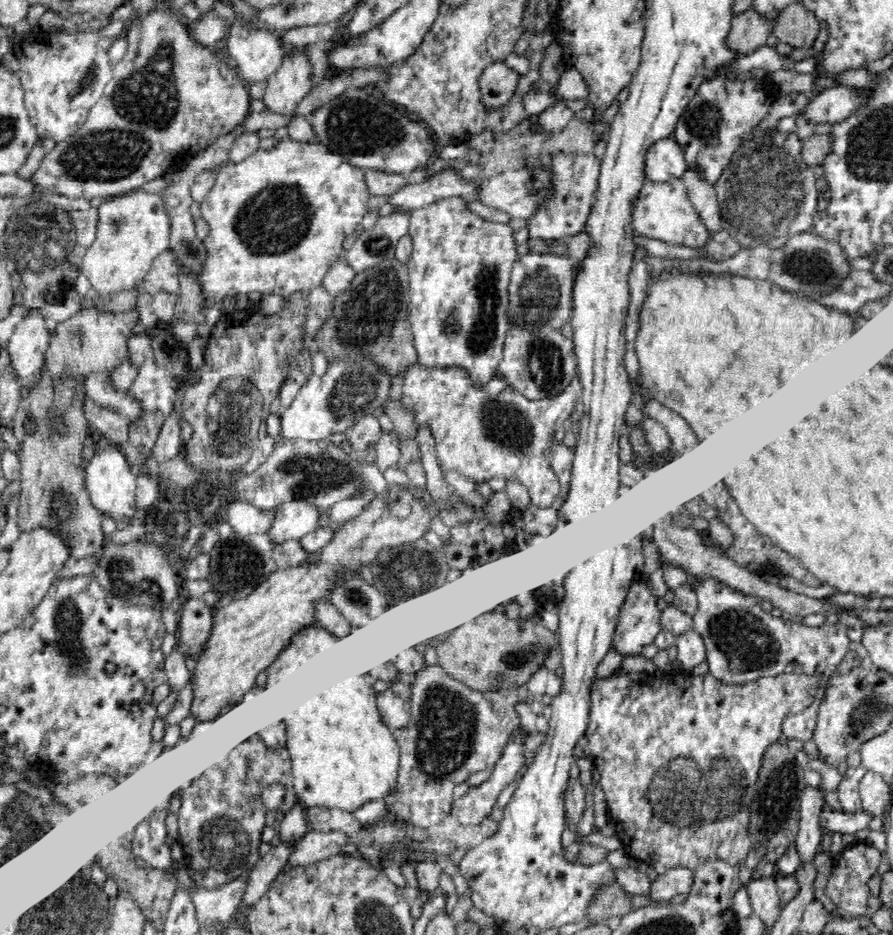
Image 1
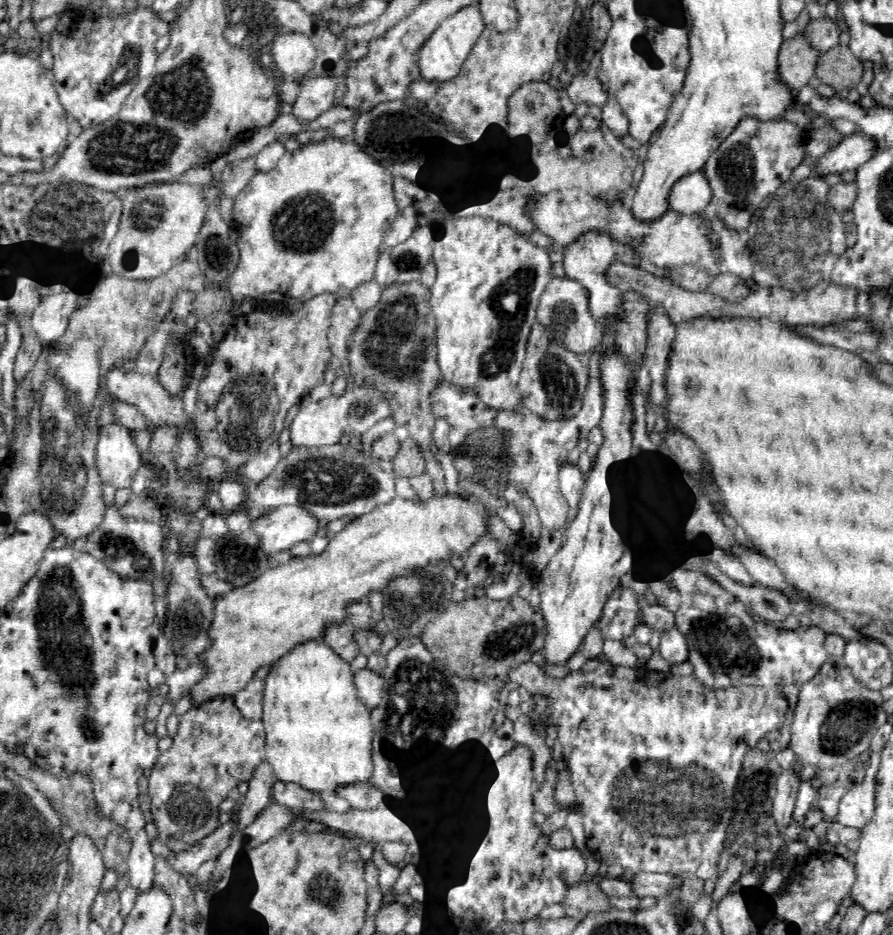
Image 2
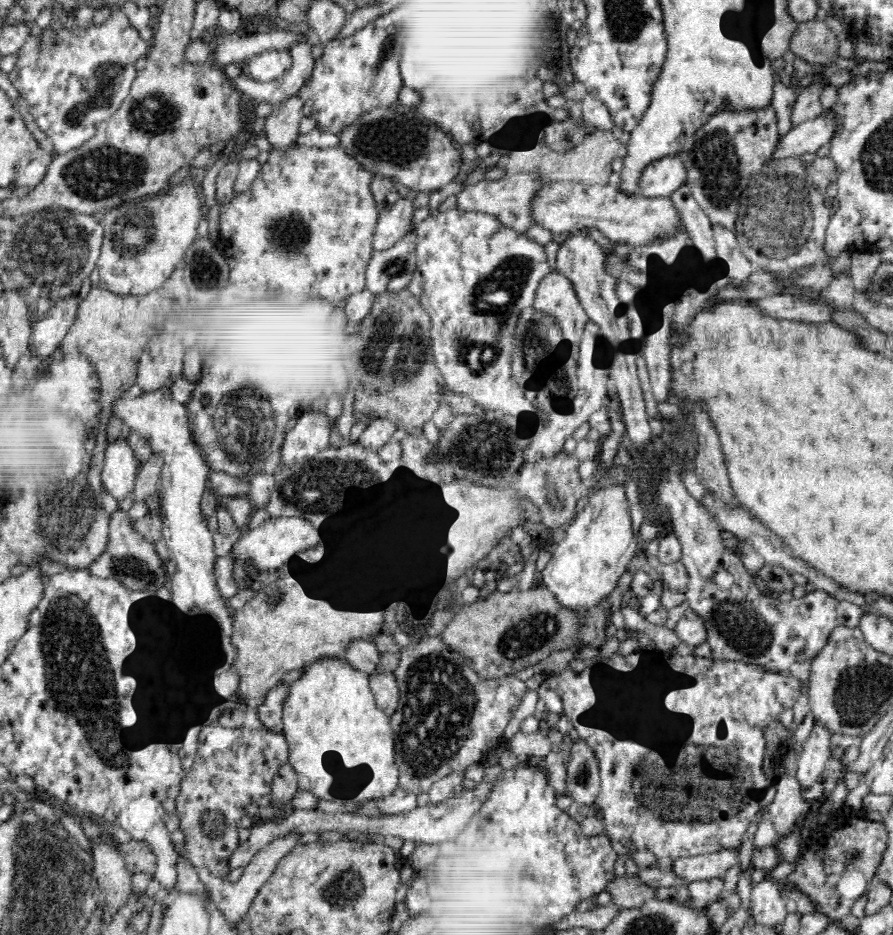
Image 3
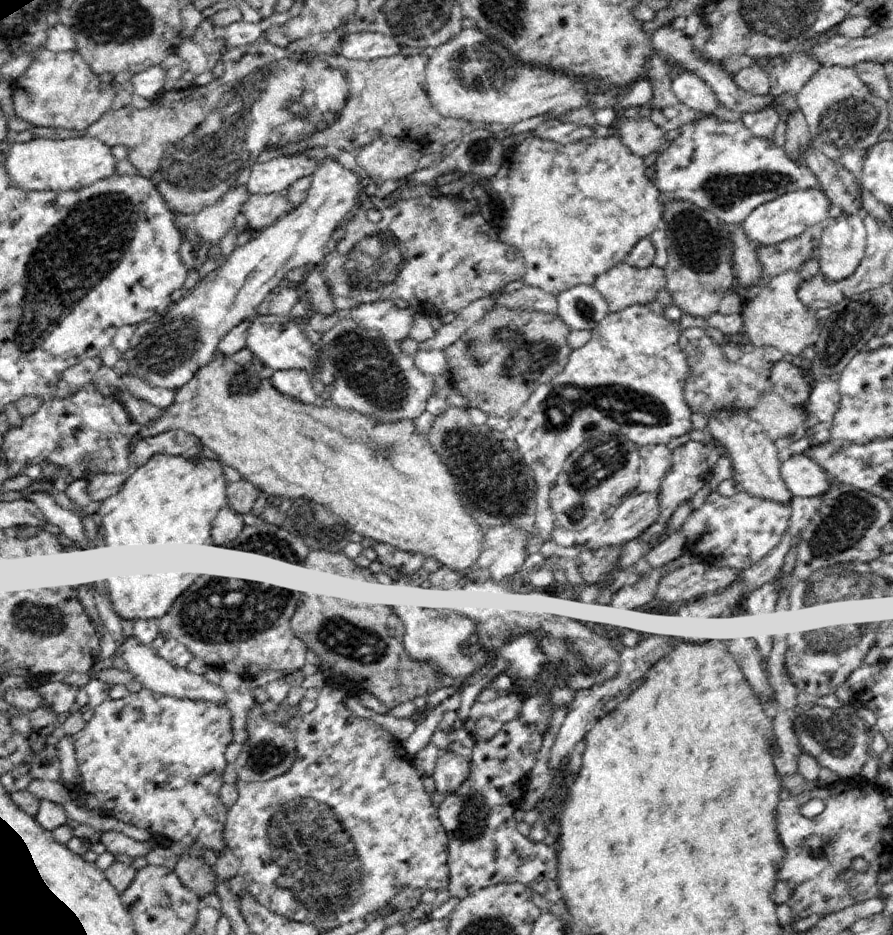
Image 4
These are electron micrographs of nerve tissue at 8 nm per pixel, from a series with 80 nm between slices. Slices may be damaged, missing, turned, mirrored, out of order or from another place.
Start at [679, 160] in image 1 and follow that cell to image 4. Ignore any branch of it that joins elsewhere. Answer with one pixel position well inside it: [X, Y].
[802, 475]

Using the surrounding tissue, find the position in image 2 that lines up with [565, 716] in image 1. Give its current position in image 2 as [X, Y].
[538, 706]

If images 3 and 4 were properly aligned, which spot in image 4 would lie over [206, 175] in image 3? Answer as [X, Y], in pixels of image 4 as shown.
[561, 97]

